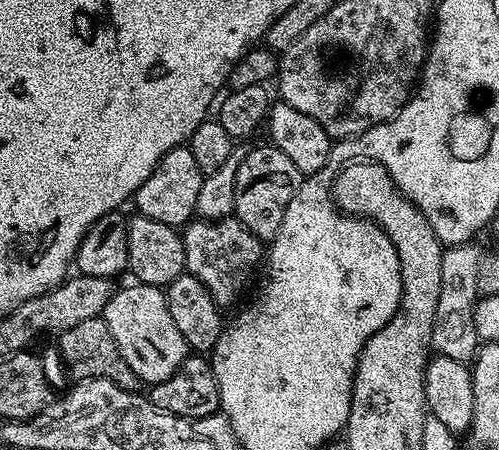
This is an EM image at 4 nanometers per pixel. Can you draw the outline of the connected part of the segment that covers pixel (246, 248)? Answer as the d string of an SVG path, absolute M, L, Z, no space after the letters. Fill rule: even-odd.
M235 216L223 219L193 219L183 226L184 267L210 291L217 305L227 307L240 297L248 285L252 272L261 268L266 257L266 245L236 220Z

